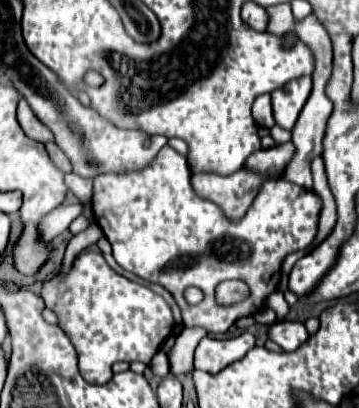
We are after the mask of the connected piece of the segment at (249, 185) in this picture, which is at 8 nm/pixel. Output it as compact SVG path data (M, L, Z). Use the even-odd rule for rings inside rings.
M245 169L229 177L215 175L215 173L195 173L191 177L193 191L199 197L219 205L223 215L231 221L241 219L247 213L261 183L263 183L263 177L257 177Z

